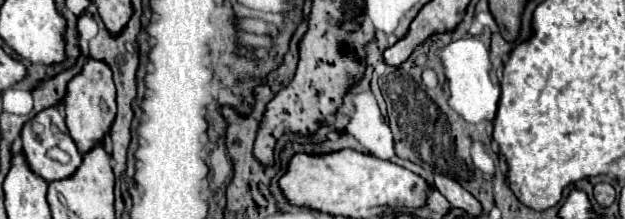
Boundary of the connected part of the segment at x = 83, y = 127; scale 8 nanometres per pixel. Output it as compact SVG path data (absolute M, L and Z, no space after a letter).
M88 58L80 70L80 74L76 74L66 88L66 126L70 136L74 138L74 142L78 144L80 152L86 152L86 148L90 148L90 144L94 144L94 140L102 140L104 134L110 130L110 124L114 120L114 82L112 82L112 72L110 66L104 60L96 60L96 58Z

